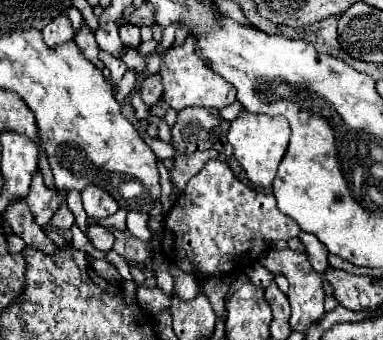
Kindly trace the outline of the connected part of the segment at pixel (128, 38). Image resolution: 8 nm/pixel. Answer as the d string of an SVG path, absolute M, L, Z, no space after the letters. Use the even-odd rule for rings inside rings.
M122 26L120 28L120 38L126 46L140 46L140 28L138 26Z

